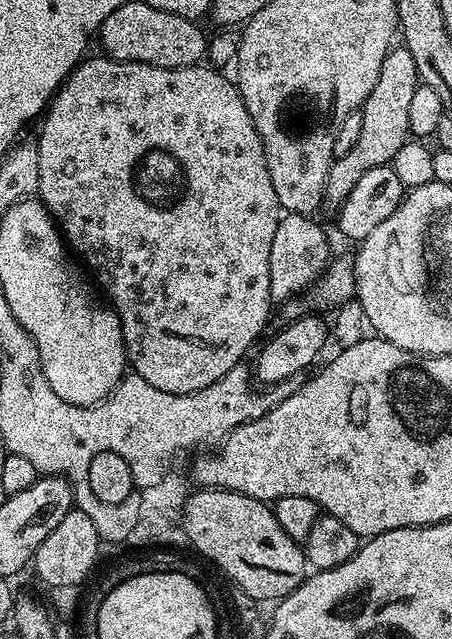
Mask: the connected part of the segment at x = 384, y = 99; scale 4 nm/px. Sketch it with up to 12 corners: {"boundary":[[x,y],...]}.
{"boundary":[[395,45],[360,111],[360,137],[328,168],[337,208],[364,172],[393,163],[411,137],[420,84],[412,52]]}

